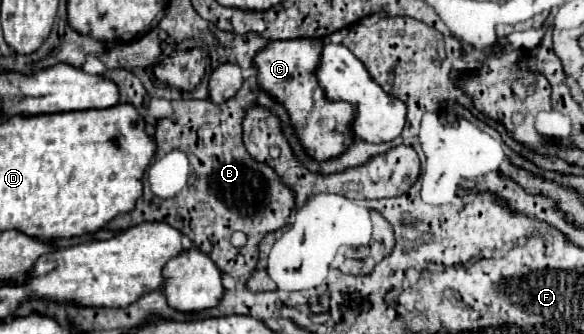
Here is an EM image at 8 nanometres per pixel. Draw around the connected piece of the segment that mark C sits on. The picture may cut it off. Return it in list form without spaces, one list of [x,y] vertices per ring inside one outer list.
[[[293,38],[293,40],[271,40],[253,58],[253,68],[257,72],[257,82],[273,100],[285,106],[295,136],[309,158],[323,162],[333,160],[337,154],[345,152],[345,146],[355,140],[351,130],[353,118],[357,116],[357,106],[351,102],[333,102],[327,98],[317,82],[317,66],[321,66],[321,46],[323,38]]]

